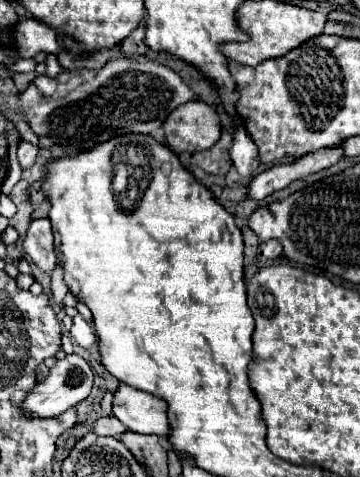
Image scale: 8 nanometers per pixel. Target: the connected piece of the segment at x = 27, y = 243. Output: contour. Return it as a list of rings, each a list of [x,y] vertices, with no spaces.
[[[48,218],[34,220],[28,228],[28,236],[24,240],[24,252],[46,272],[56,266],[54,256],[54,238],[52,238],[52,224]]]

